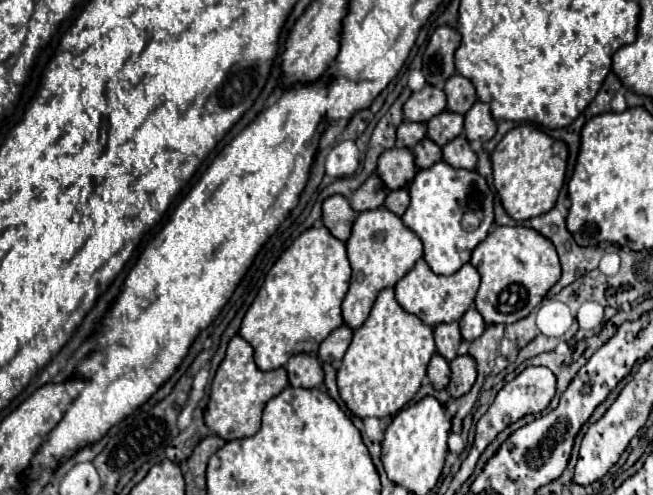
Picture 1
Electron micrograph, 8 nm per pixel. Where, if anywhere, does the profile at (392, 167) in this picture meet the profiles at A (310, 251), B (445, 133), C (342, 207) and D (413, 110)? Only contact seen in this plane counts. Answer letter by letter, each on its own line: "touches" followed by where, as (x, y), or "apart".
A: apart
B: apart
C: apart
D: apart

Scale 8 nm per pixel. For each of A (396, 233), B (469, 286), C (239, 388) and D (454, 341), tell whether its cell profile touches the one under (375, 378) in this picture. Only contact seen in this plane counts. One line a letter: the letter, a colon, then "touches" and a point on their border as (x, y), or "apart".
A: touches (373, 305)
B: touches (409, 311)
C: apart
D: touches (434, 339)

